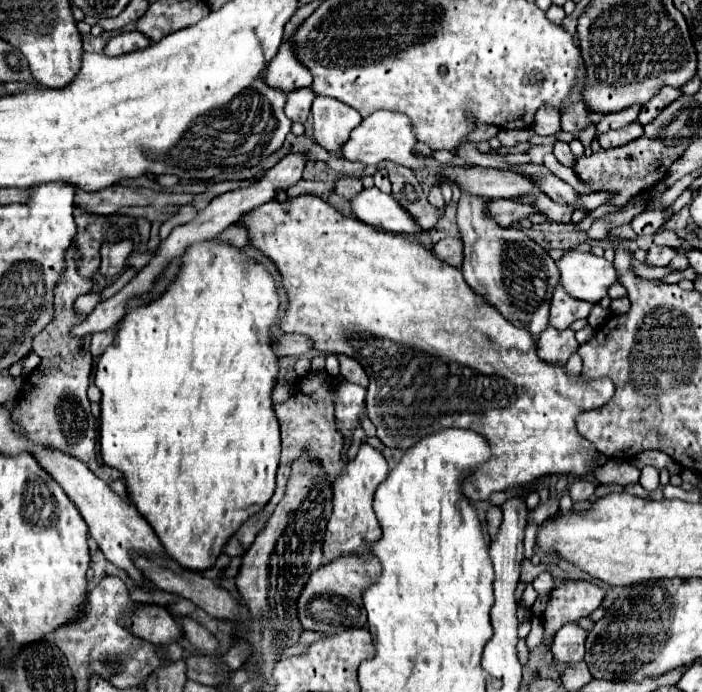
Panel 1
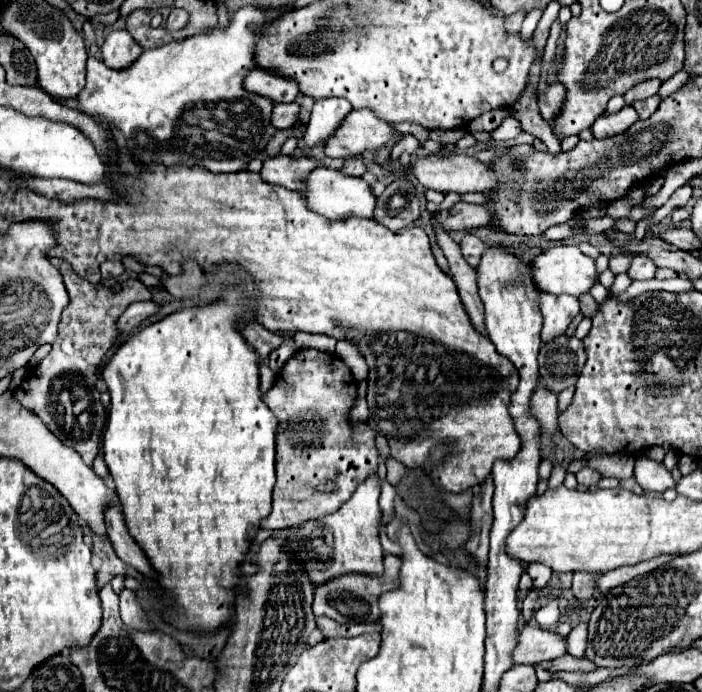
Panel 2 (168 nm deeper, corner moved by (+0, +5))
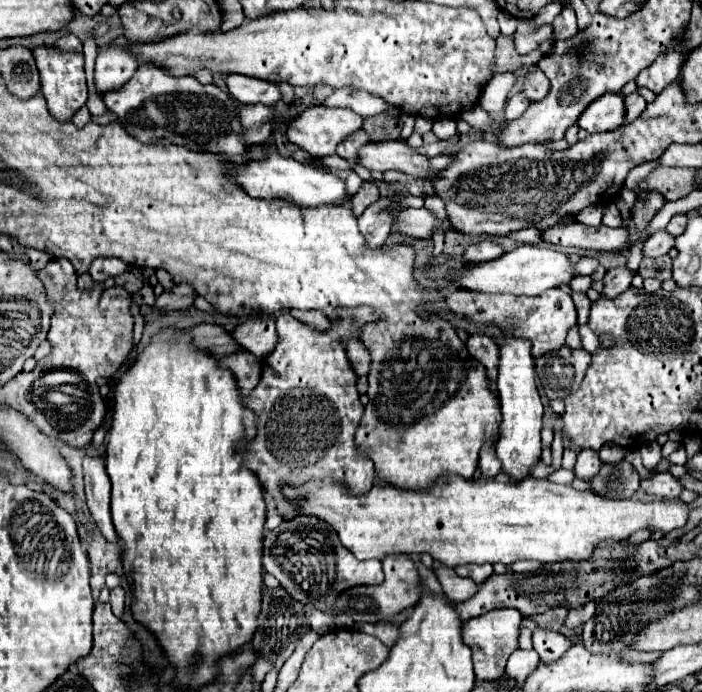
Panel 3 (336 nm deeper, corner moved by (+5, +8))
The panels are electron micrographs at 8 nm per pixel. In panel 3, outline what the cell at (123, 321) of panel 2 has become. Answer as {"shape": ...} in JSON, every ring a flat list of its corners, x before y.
{"shape":[[180,283,174,285,172,291,164,291,158,299,154,309,162,309,162,311,172,311,172,309,186,309,194,303,194,299,198,297,196,289,190,283]]}

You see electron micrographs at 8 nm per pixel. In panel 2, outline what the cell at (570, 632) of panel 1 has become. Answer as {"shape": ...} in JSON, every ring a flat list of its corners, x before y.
{"shape":[[527,624,519,628,519,646,513,652,517,664,535,664,535,662,553,660,565,654,567,654,565,636,553,630,531,628]]}

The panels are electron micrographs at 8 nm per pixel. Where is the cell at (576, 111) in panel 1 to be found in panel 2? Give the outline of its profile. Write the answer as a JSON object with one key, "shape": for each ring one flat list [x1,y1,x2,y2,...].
{"shape":[[561,82,549,84,549,88,545,92,545,100,541,100,541,104,539,104,541,116,543,116,545,122,549,122,549,124,555,122,555,118,561,112,561,106,565,104,565,96,567,96,567,90]]}

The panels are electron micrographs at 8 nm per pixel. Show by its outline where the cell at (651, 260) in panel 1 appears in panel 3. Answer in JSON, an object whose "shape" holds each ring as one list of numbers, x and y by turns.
{"shape":[[616,267,612,271,606,271,604,275,604,291,602,291,602,297,618,297,620,293,624,293,628,287,630,287,630,281,632,281,634,273,630,273,626,267]]}

